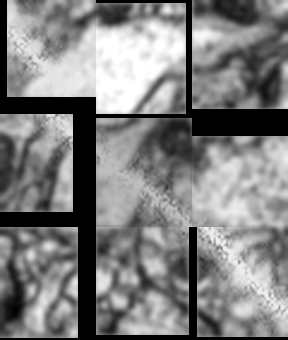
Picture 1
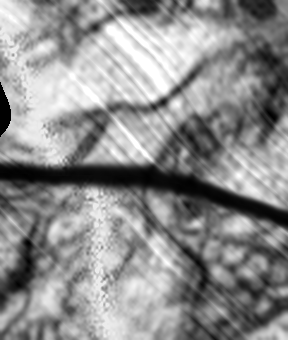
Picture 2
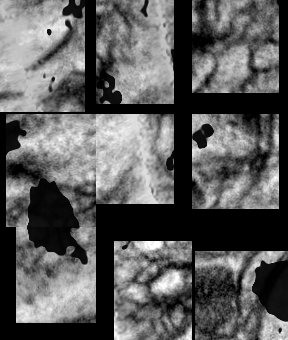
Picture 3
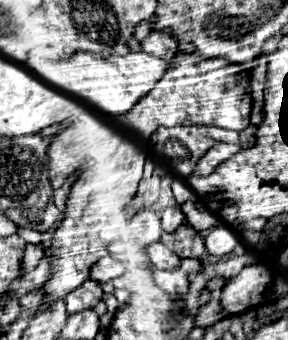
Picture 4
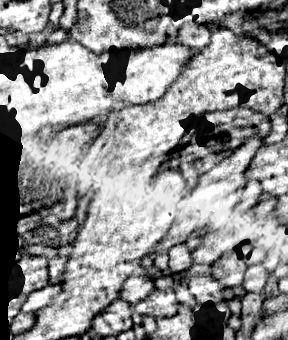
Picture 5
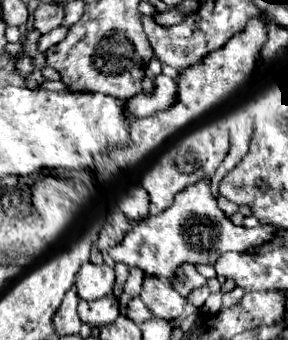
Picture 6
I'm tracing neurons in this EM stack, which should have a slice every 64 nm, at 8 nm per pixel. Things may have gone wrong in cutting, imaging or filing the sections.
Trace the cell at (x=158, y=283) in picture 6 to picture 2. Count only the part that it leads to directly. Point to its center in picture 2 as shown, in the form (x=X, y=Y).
(x=161, y=210)

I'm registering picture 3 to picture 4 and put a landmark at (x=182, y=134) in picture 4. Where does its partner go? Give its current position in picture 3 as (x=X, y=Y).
(x=197, y=176)

